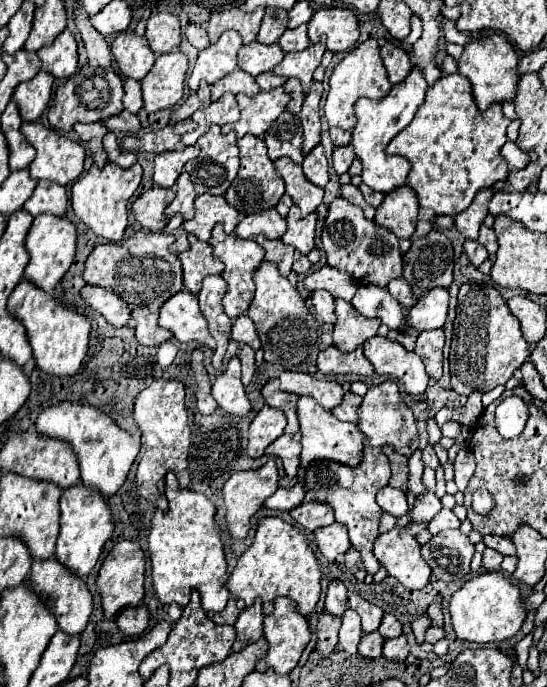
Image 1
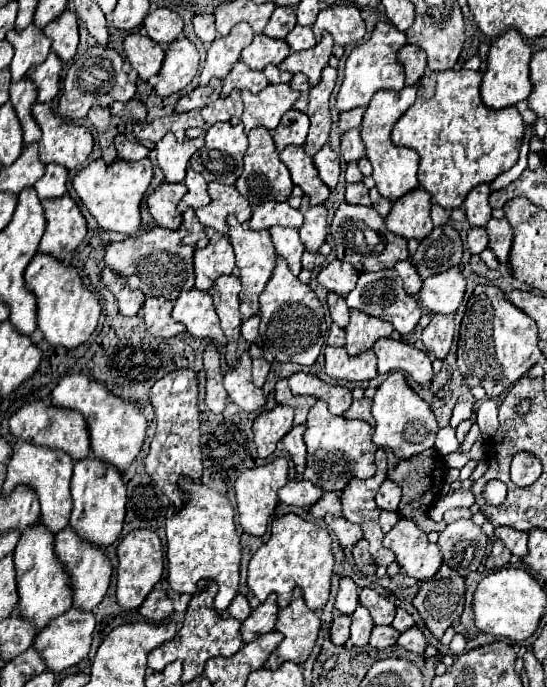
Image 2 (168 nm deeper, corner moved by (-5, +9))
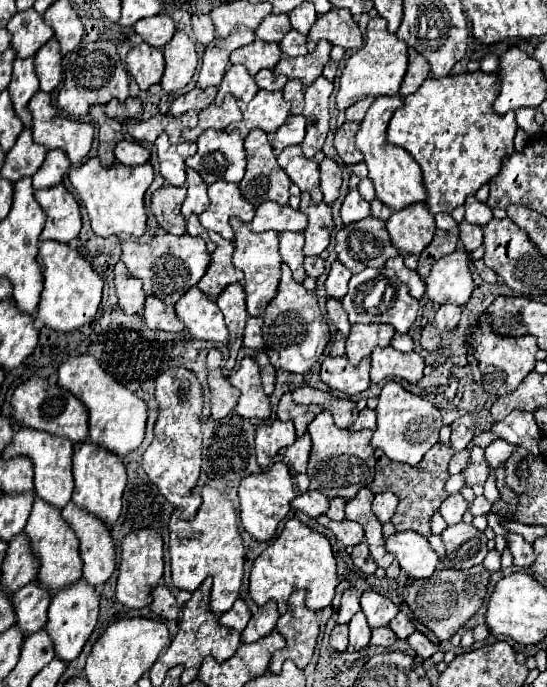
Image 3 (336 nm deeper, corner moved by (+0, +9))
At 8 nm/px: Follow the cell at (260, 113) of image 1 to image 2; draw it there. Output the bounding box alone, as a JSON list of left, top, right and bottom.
[241,84,299,132]

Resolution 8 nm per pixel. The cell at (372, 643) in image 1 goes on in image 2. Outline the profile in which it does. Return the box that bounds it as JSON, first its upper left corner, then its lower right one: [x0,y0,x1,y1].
[369,626,399,650]

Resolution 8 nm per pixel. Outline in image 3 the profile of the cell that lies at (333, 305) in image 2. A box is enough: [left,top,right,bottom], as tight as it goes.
[326,298,350,336]

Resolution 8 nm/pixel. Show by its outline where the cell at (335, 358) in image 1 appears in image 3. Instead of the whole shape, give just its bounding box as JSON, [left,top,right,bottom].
[320,356,370,396]

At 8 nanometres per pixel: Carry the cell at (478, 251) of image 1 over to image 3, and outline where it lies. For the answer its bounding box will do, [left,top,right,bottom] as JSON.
[460,222,482,252]

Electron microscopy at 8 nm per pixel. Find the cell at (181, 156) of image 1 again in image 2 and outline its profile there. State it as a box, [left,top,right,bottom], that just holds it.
[157,134,203,182]

